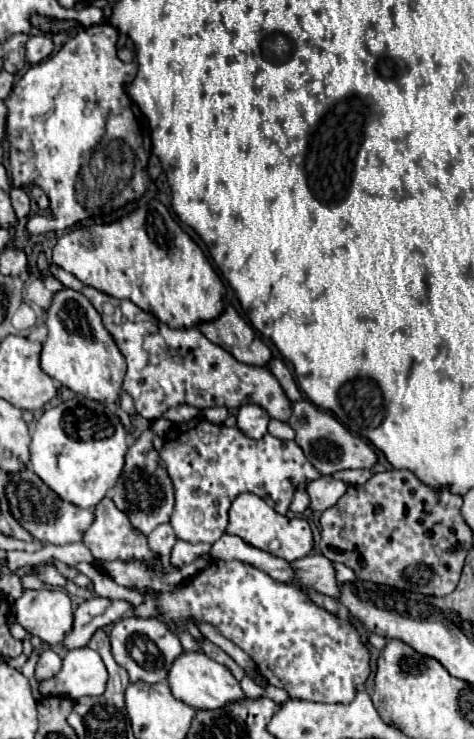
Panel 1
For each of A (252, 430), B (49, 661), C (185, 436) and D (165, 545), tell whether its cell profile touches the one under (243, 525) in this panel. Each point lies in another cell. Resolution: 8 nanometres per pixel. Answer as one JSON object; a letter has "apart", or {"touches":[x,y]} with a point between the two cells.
{"A":"apart","B":"apart","C":{"touches":[255,495]},"D":"apart"}

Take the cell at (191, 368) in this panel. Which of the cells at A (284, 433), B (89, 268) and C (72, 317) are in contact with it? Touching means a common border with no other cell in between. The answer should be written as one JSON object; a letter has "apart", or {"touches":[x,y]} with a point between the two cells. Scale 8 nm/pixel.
{"A":{"touches":[280,420]},"B":{"touches":[140,308]},"C":{"touches":[110,334]}}

